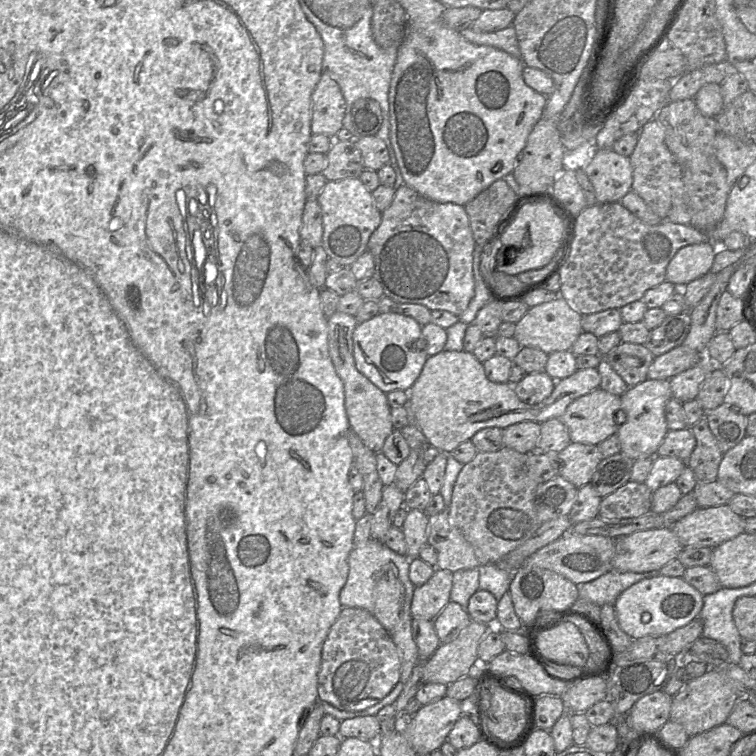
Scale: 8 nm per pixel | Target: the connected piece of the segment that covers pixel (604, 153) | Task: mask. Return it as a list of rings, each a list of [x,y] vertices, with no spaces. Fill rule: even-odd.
[[[598,149],[584,168],[597,203],[620,201],[631,189],[633,172],[629,157],[610,149]]]

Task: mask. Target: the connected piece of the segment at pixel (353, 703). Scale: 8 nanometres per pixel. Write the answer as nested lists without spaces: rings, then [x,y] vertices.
[[[342,608],[324,641],[318,674],[318,702],[326,702],[343,711],[362,711],[386,697],[400,680],[401,658],[385,628],[368,611]]]

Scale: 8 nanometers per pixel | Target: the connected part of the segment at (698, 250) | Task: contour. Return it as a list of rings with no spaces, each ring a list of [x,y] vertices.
[[[713,241],[682,247],[667,265],[665,280],[686,285],[709,272],[714,256]]]

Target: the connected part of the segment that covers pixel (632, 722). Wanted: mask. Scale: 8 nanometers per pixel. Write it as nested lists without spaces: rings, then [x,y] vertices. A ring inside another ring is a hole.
[[[663,690],[649,693],[637,700],[626,714],[626,722],[637,733],[634,736],[656,735],[669,720],[672,696]]]

